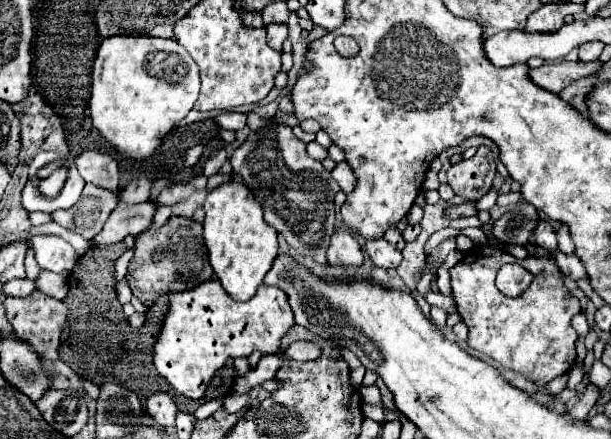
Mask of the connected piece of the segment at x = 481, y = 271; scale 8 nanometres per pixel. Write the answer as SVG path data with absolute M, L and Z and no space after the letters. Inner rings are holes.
M480 245L480 247L470 249L466 253L466 257L450 269L450 277L452 277L452 297L454 297L454 303L456 303L456 309L462 317L462 321L466 323L466 327L470 331L468 345L472 349L492 357L500 365L524 375L526 379L532 379L538 387L544 387L554 377L560 377L572 369L572 365L576 361L574 343L578 339L578 333L572 329L570 321L576 313L580 313L580 301L564 287L564 283L560 279L560 269L556 263L540 263L534 257L516 259L506 251L488 251L488 245L486 247ZM506 263L518 263L534 275L532 285L520 297L514 297L514 299L500 295L500 291L494 283L498 269Z

